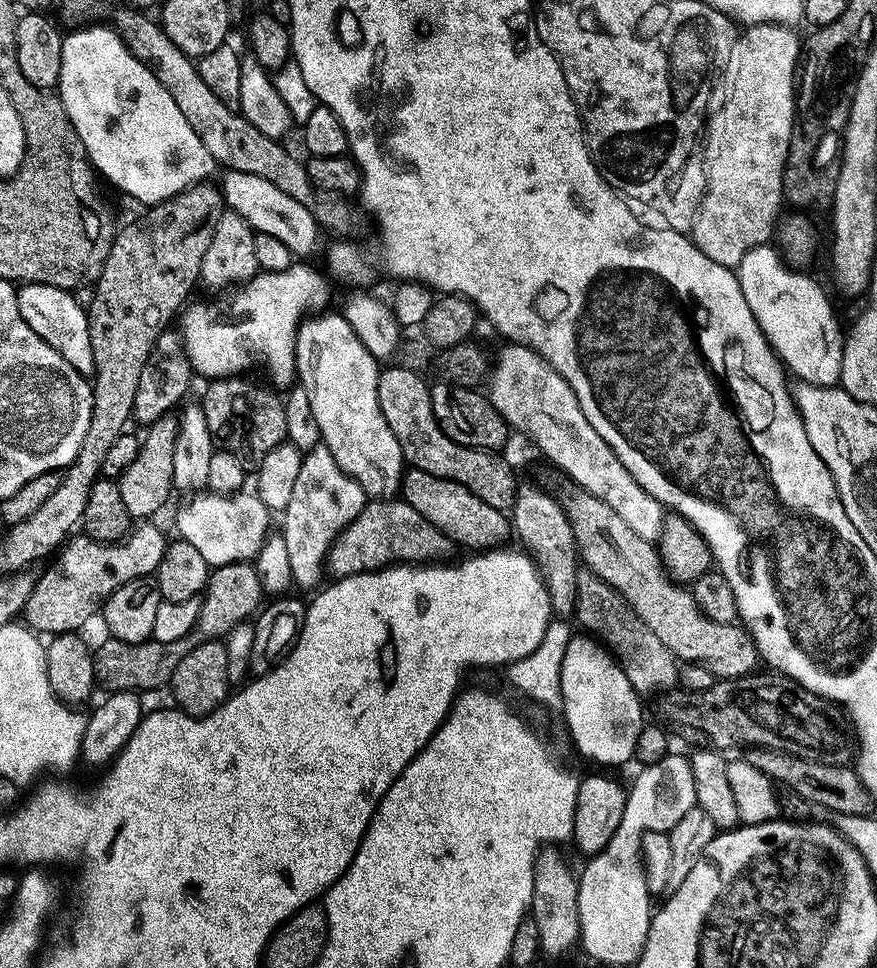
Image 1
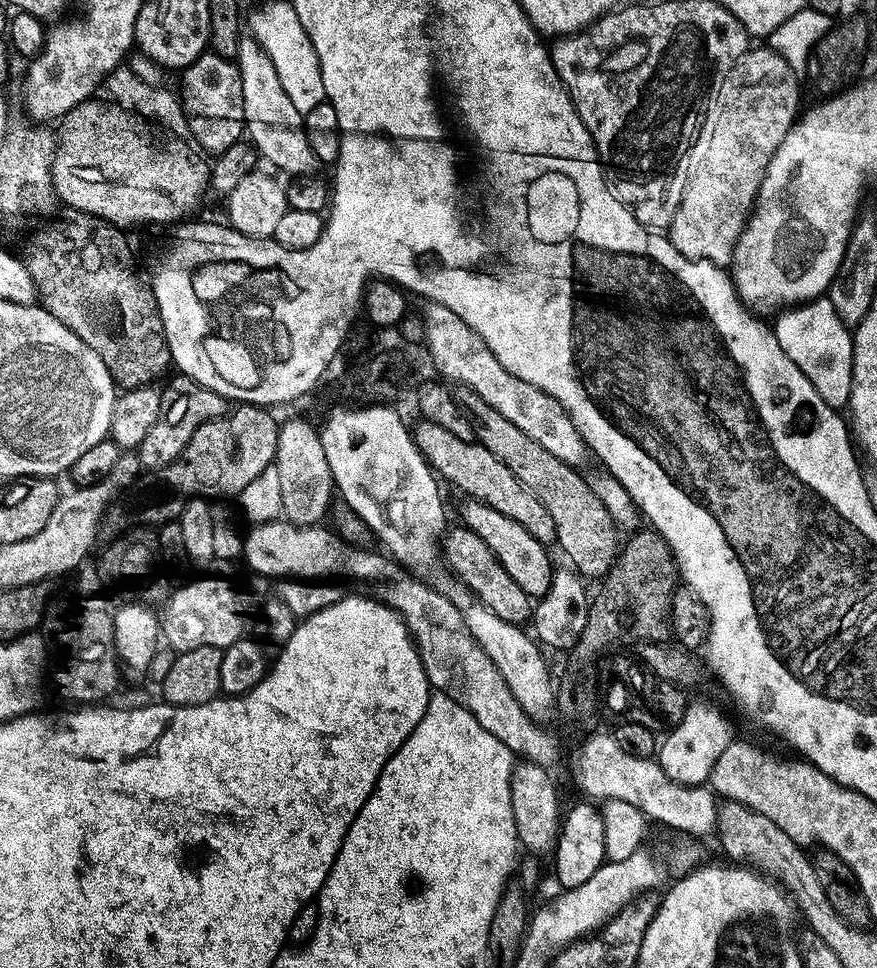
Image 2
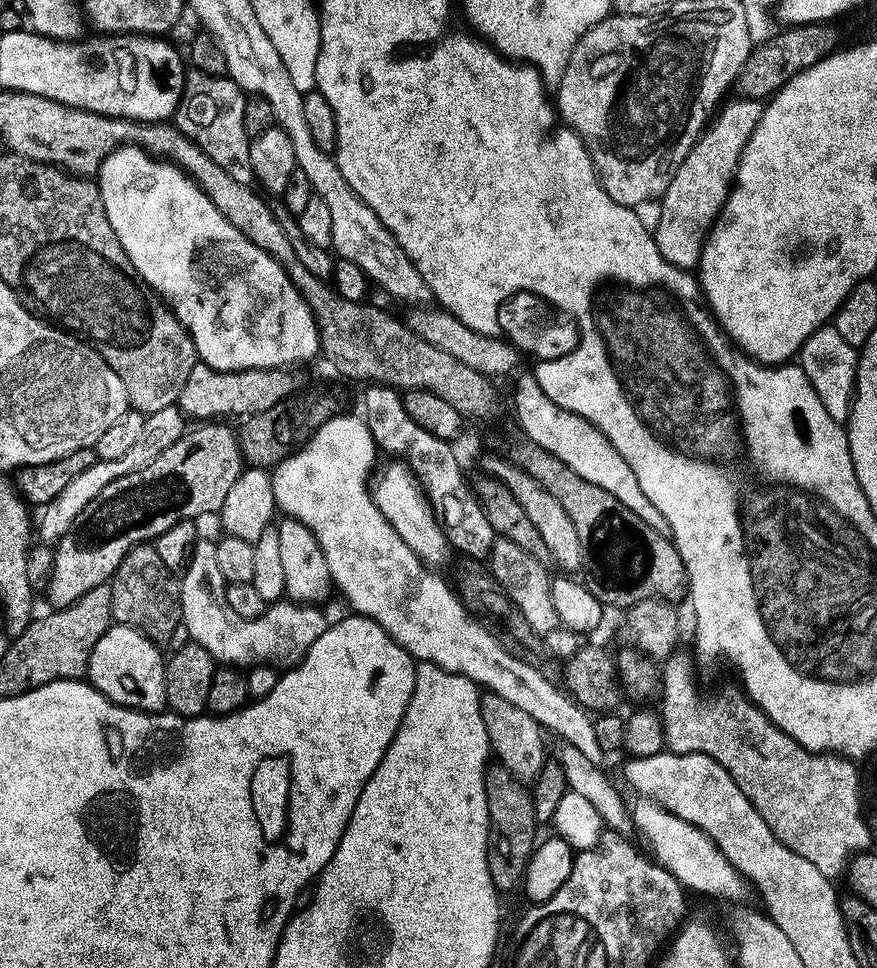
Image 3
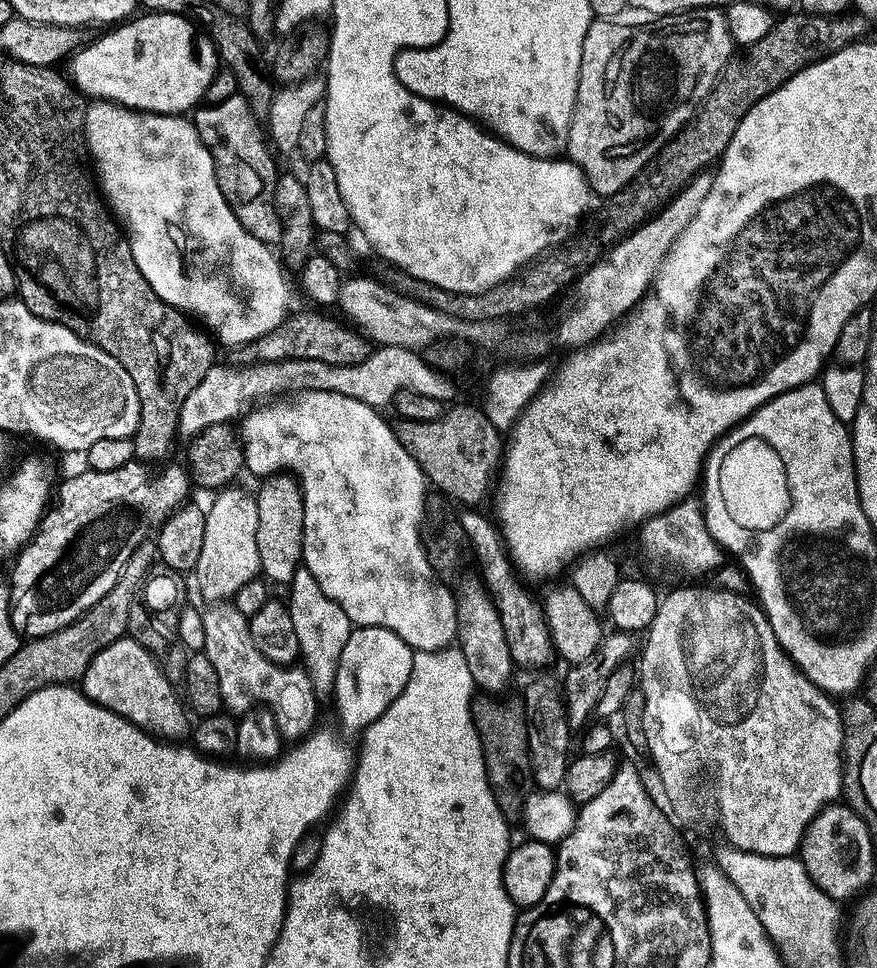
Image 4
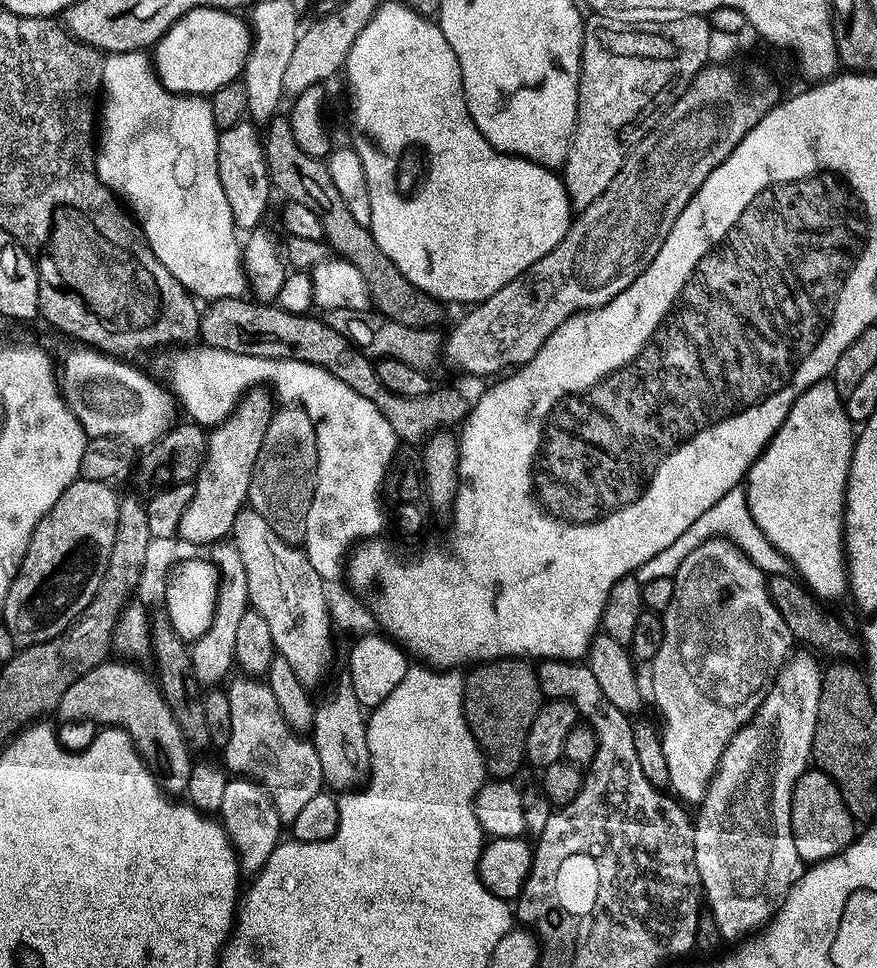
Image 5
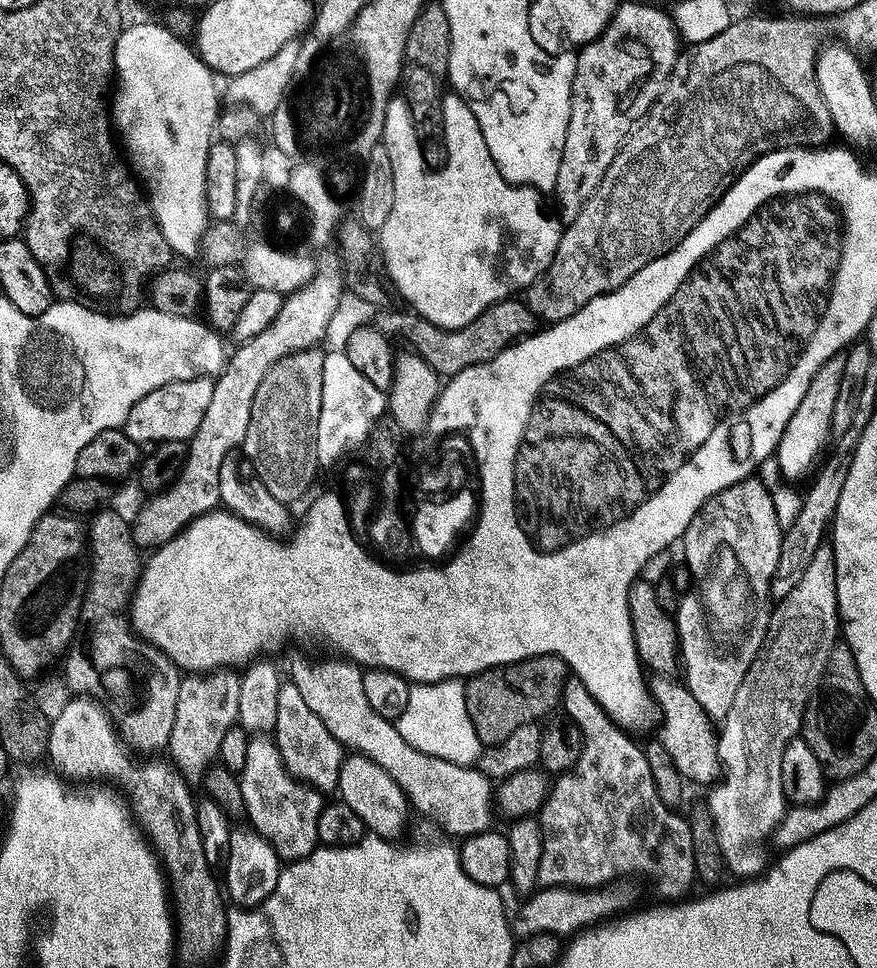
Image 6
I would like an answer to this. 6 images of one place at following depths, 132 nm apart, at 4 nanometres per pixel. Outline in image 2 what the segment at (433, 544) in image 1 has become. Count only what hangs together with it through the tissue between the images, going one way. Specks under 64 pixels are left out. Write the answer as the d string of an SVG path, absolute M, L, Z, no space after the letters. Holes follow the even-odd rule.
M453 527L442 541L442 556L446 564L448 560L447 567L451 575L459 580L480 603L494 610L498 618L517 626L527 625L534 615L534 604L522 590L522 586L518 586L518 582L510 578L510 574L506 572L506 566L498 562L494 550L490 550L490 546L482 542L482 538L475 536L466 527L455 528Z

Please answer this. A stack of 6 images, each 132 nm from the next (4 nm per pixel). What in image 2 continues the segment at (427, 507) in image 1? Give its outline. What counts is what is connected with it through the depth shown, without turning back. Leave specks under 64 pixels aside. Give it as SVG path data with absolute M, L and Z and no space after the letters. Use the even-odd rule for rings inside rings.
M471 498L463 502L465 504L460 508L460 516L464 519L461 520L463 527L468 528L478 538L482 538L482 542L486 542L490 550L494 550L498 562L506 566L510 578L514 578L514 582L522 586L528 597L543 598L550 590L554 571L553 565L548 565L549 549L542 542L538 542L538 538L534 538L534 534L530 534L526 526L518 526L514 518L506 518L506 514L498 514L498 510Z

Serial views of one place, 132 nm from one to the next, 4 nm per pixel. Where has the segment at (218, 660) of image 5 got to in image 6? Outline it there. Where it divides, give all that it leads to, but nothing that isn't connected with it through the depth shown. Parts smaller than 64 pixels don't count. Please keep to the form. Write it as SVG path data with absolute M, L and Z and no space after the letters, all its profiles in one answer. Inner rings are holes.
M221 670L218 672L210 672L207 674L192 674L182 682L182 691L178 694L178 719L174 721L174 734L168 743L168 752L170 753L171 763L176 765L178 771L184 776L184 779L189 782L203 781L208 775L210 769L220 760L220 751L224 745L224 740L230 734L230 730L237 727L240 722L240 703L242 702L242 686L240 685L241 675L234 670Z

